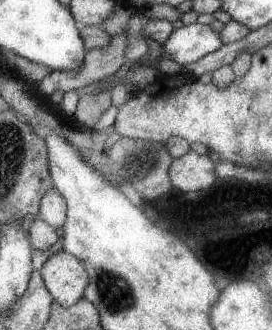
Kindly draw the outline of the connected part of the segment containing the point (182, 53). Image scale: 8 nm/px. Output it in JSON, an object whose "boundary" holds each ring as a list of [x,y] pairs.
{"boundary":[[[198,22],[173,31],[162,46],[164,57],[181,66],[196,63],[202,57],[223,47],[220,32]]]}

